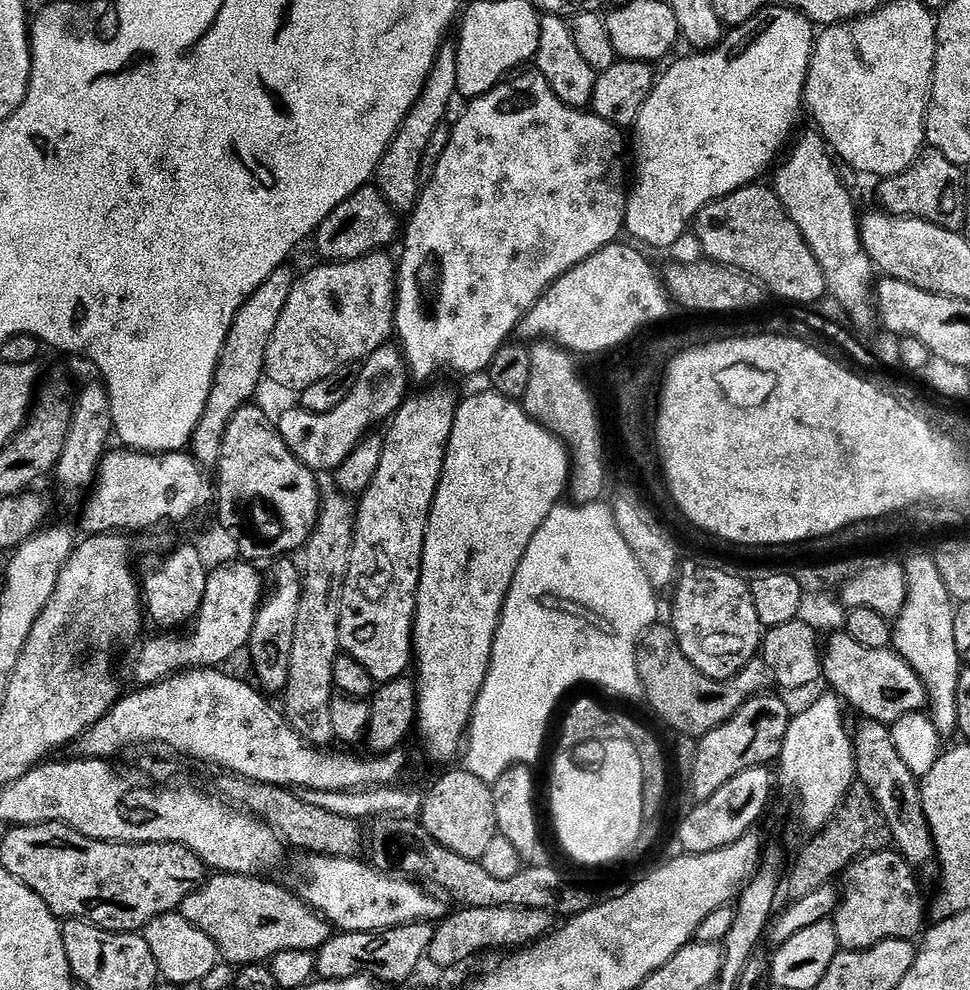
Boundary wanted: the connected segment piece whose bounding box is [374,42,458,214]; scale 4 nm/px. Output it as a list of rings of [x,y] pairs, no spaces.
[[[445,42],[440,48],[440,53],[436,55],[436,61],[430,70],[427,82],[424,83],[422,94],[416,100],[416,105],[406,114],[402,126],[397,130],[386,154],[381,158],[380,165],[376,167],[375,187],[379,188],[380,193],[392,203],[392,207],[396,209],[397,213],[411,213],[412,209],[416,207],[416,201],[420,199],[422,154],[426,154],[426,146],[430,146],[430,137],[434,135],[434,130],[438,130],[438,126],[445,123],[444,115],[447,114],[452,99],[457,99],[457,82],[456,44]]]

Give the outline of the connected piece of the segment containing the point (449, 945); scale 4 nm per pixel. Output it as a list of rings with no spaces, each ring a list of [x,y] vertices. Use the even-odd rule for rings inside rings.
[[[461,907],[437,923],[427,957],[438,966],[456,966],[490,948],[521,948],[549,935],[555,927],[555,913],[534,907]]]

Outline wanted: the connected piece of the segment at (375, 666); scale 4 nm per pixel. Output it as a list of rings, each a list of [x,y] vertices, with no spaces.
[[[436,386],[425,387],[417,396],[409,395],[396,409],[395,416],[391,417],[387,425],[388,432],[383,433],[384,449],[382,463],[378,465],[378,474],[374,474],[370,486],[363,496],[359,497],[356,510],[350,570],[340,603],[338,638],[343,655],[358,658],[358,662],[362,662],[366,670],[370,670],[370,678],[374,678],[377,685],[398,679],[414,664],[412,628],[416,625],[416,591],[420,585],[424,535],[428,529],[428,515],[444,469],[444,459],[450,434],[454,430],[458,403],[458,396],[450,389],[432,387]]]

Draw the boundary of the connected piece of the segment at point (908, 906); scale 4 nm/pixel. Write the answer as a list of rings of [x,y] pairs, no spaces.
[[[890,848],[873,852],[847,865],[844,871],[846,871],[844,888],[842,884],[836,913],[832,917],[837,932],[837,940],[843,951],[861,952],[862,949],[870,949],[886,940],[914,940],[923,933],[926,900],[924,904],[920,886],[916,880],[917,873],[903,855]]]

